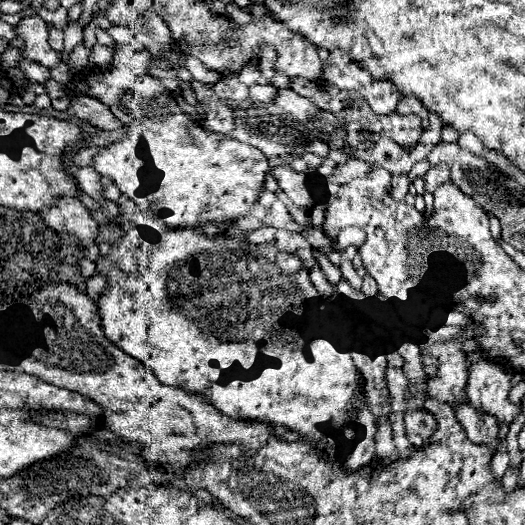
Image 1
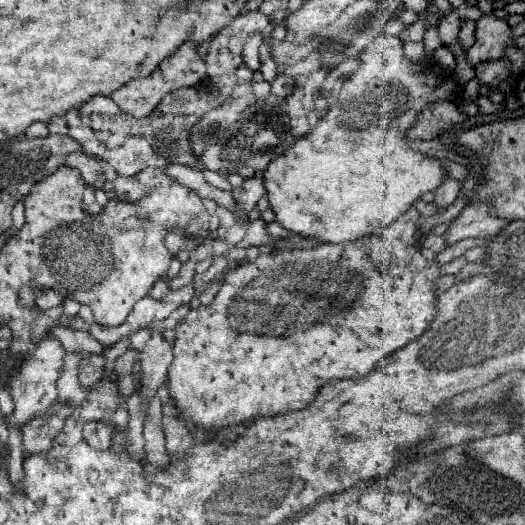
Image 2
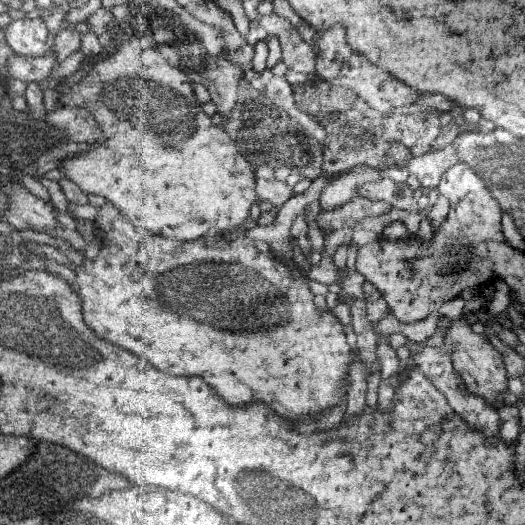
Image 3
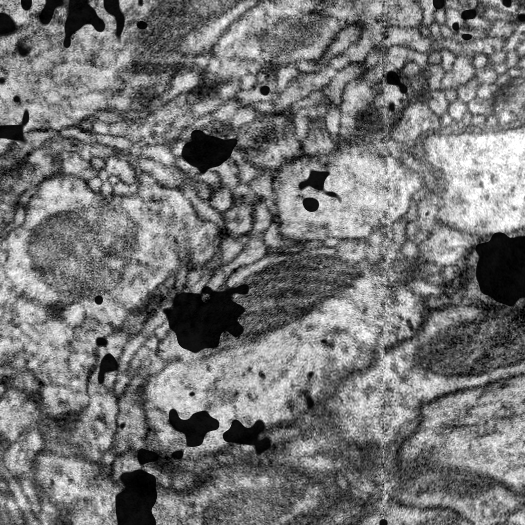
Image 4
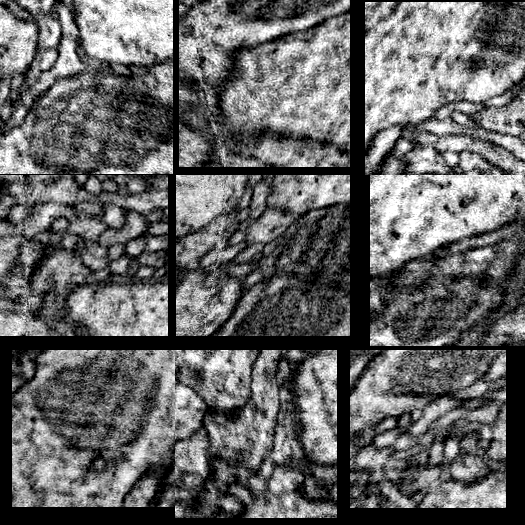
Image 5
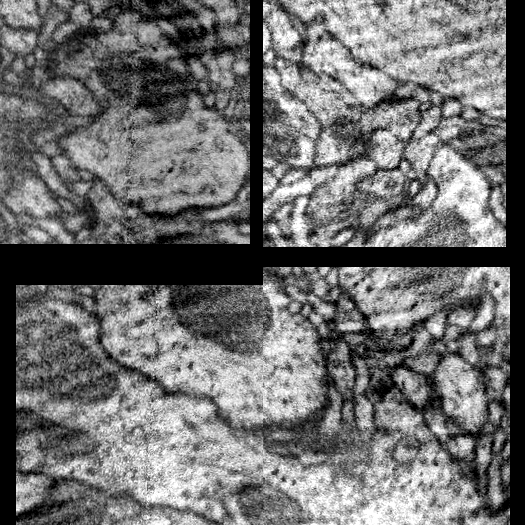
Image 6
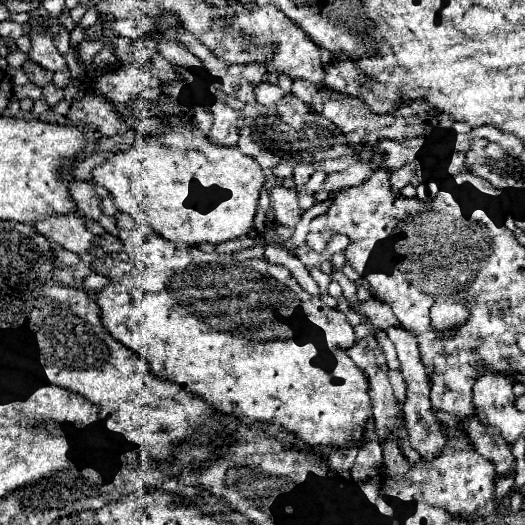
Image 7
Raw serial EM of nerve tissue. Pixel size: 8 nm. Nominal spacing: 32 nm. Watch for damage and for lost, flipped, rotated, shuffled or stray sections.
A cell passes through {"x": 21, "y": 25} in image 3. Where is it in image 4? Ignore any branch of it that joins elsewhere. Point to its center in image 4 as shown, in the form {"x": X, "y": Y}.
{"x": 462, "y": 71}

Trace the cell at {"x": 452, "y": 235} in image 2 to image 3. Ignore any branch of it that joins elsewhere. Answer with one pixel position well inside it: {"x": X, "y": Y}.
{"x": 27, "y": 212}

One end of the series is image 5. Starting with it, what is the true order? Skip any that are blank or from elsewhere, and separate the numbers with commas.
5, 4, 7, 1, 2, 6, 3

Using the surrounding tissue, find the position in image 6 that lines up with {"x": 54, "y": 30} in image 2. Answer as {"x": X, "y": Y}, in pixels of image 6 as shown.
{"x": 447, "y": 19}

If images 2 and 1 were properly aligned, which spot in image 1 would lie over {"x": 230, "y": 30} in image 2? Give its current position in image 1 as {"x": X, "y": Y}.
{"x": 291, "y": 36}

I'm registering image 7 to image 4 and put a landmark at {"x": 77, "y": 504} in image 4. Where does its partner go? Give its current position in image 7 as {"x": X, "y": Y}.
{"x": 447, "y": 509}

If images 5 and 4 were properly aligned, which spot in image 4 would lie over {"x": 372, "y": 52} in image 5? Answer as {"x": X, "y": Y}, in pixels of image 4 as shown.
{"x": 3, "y": 58}

